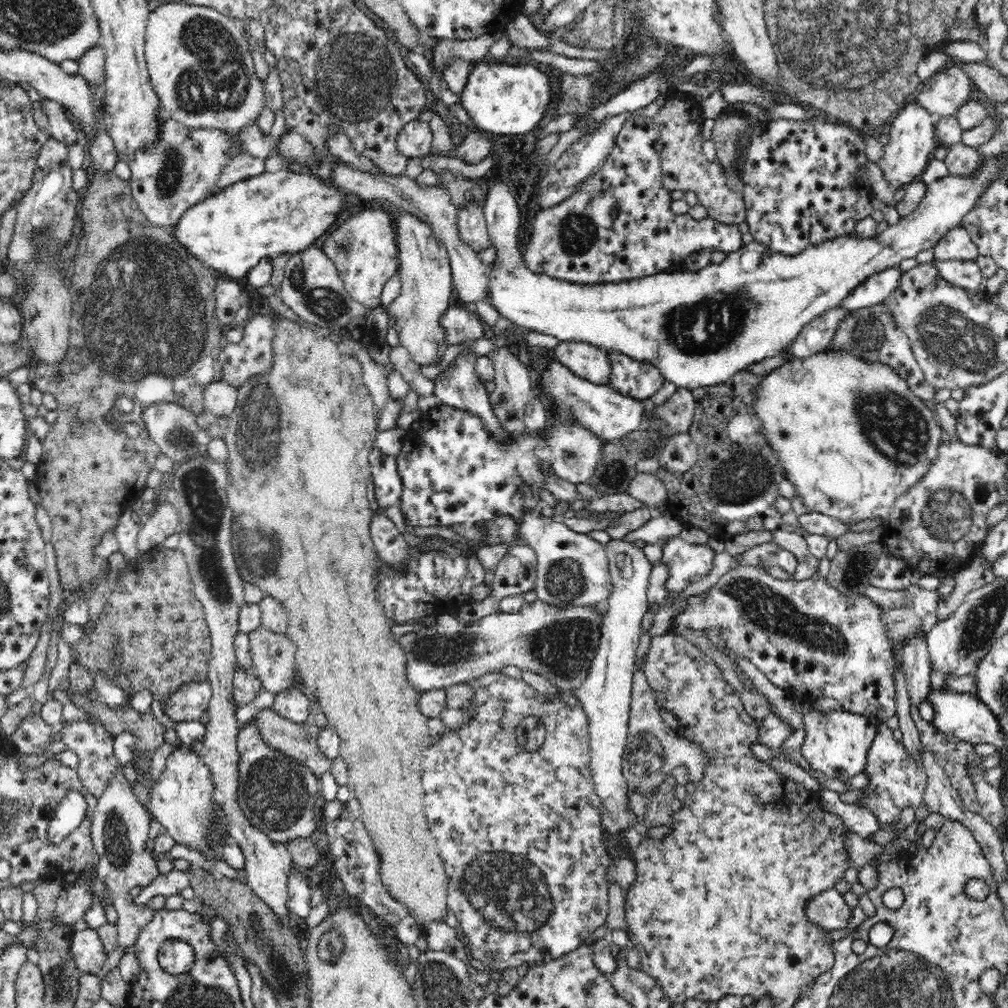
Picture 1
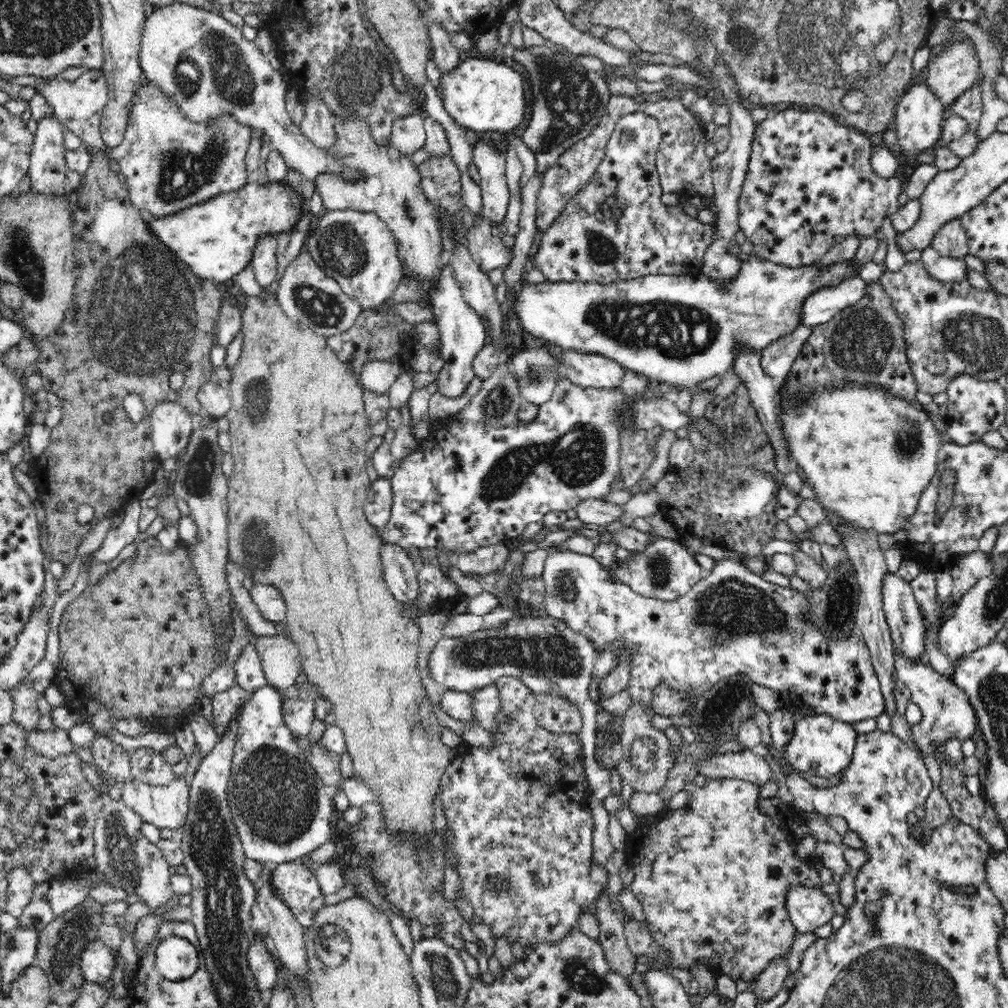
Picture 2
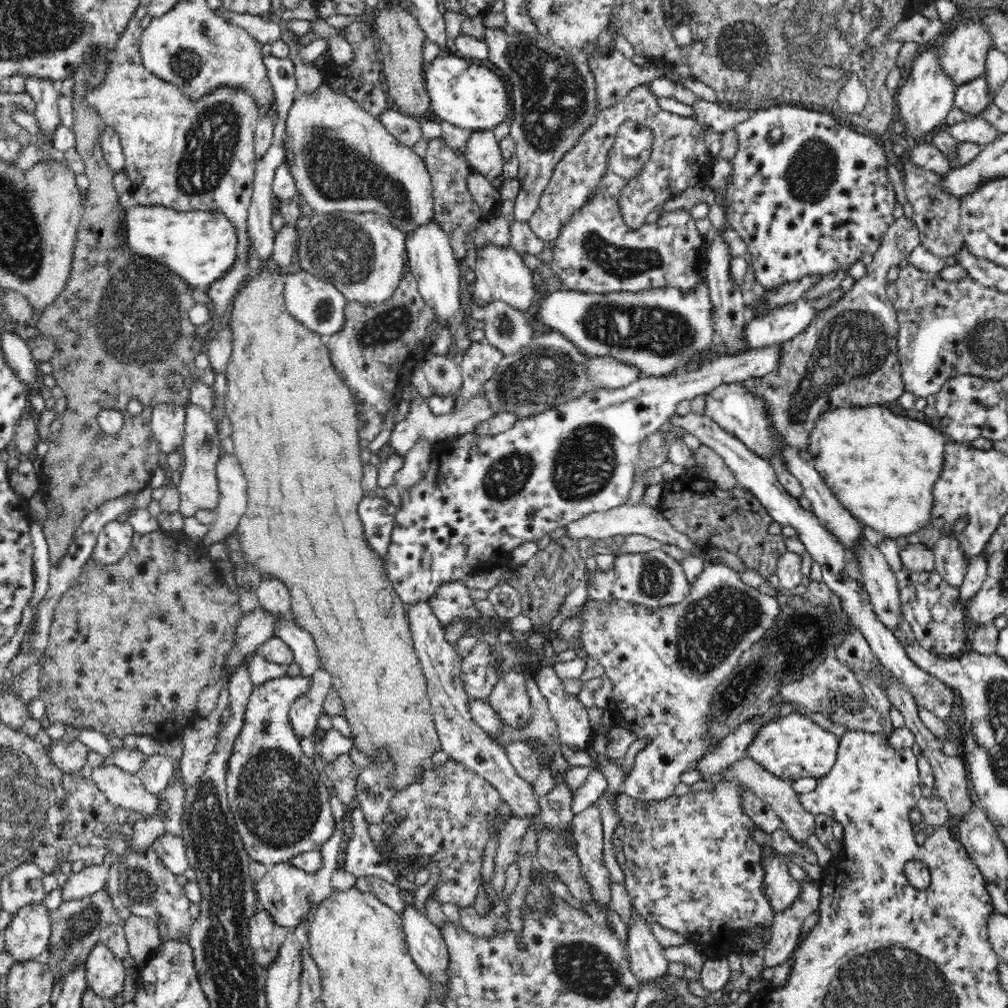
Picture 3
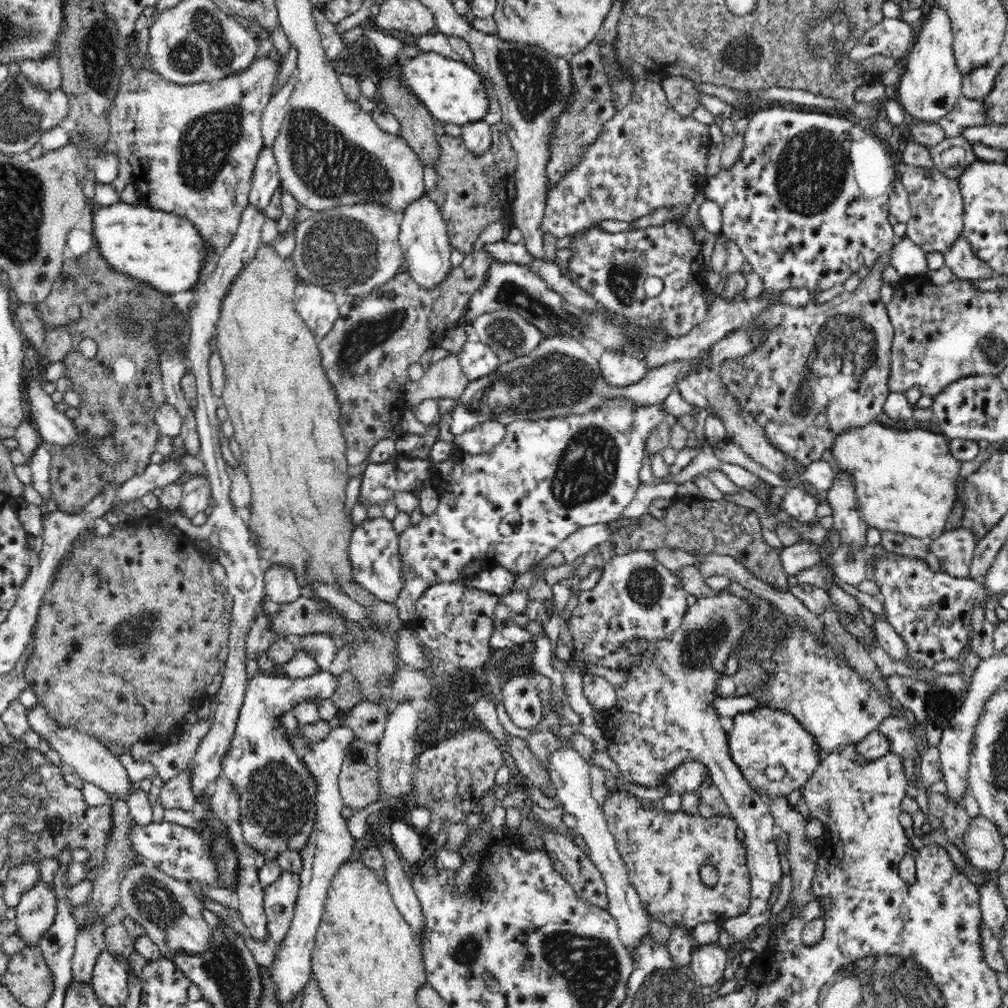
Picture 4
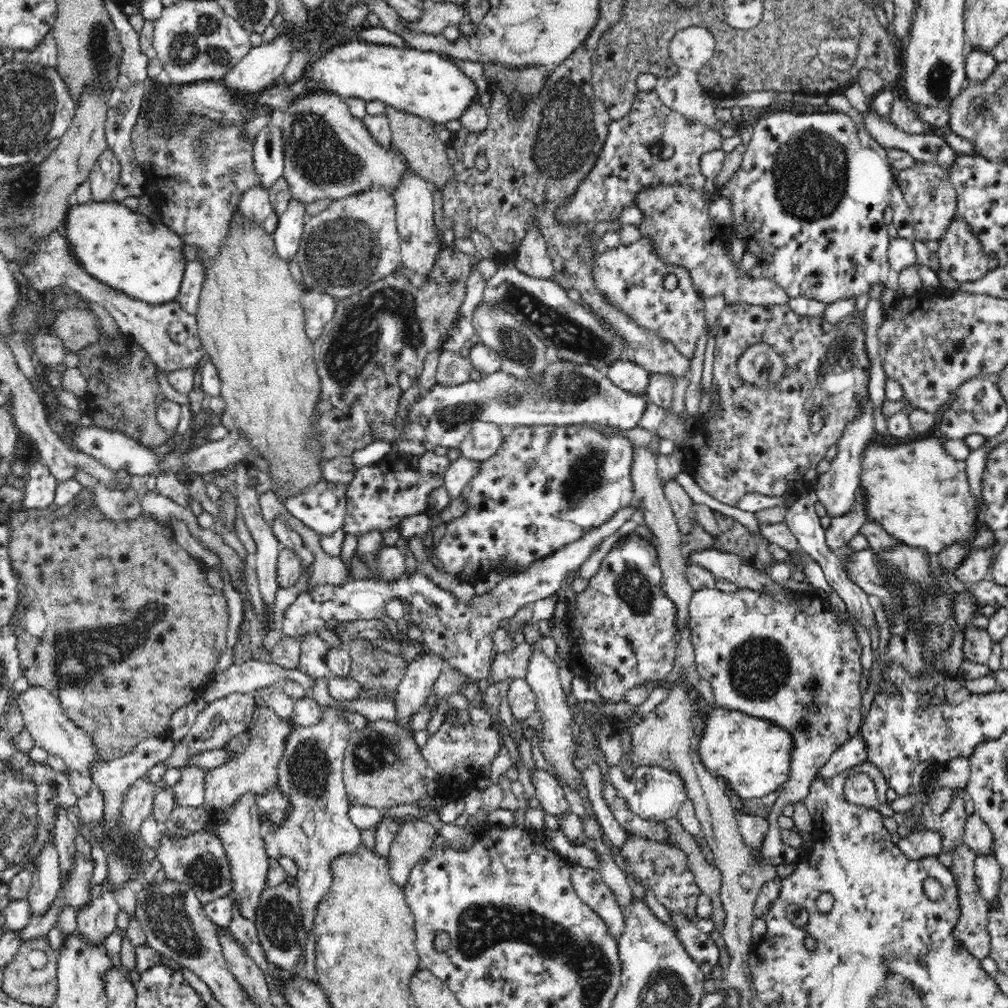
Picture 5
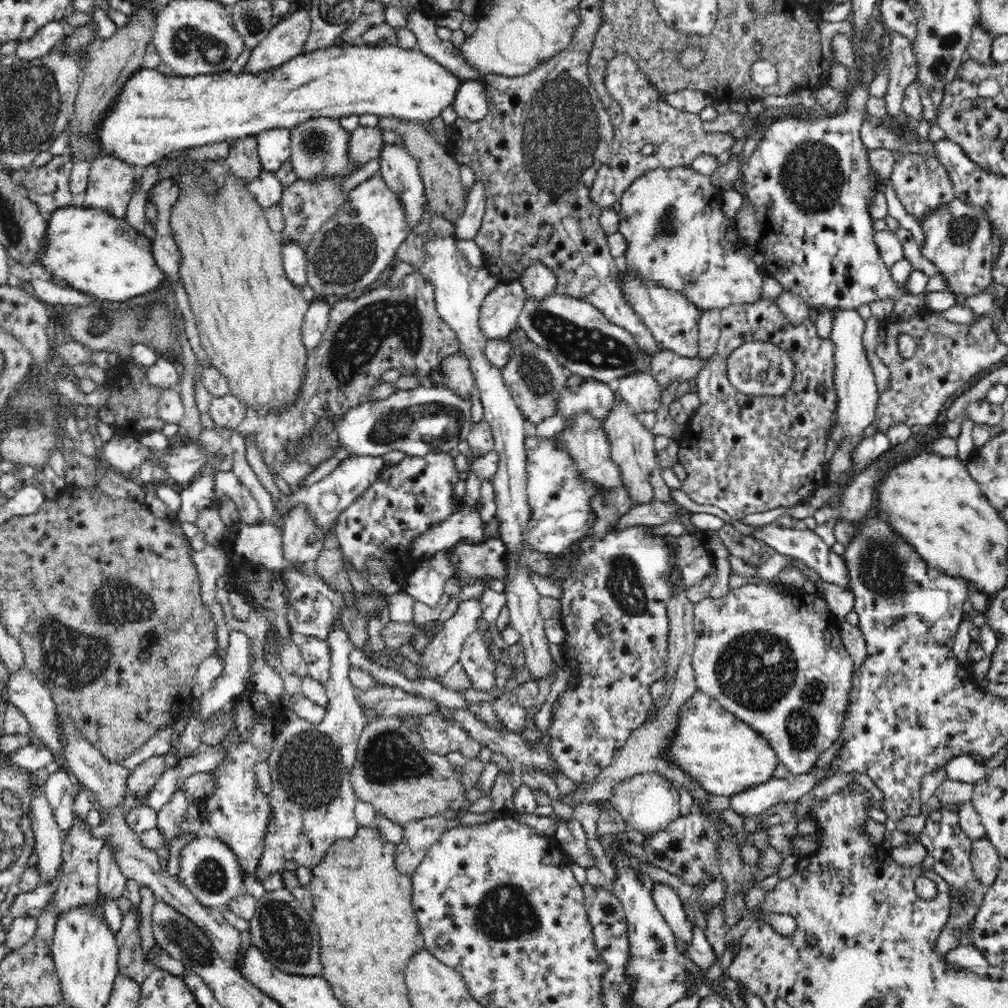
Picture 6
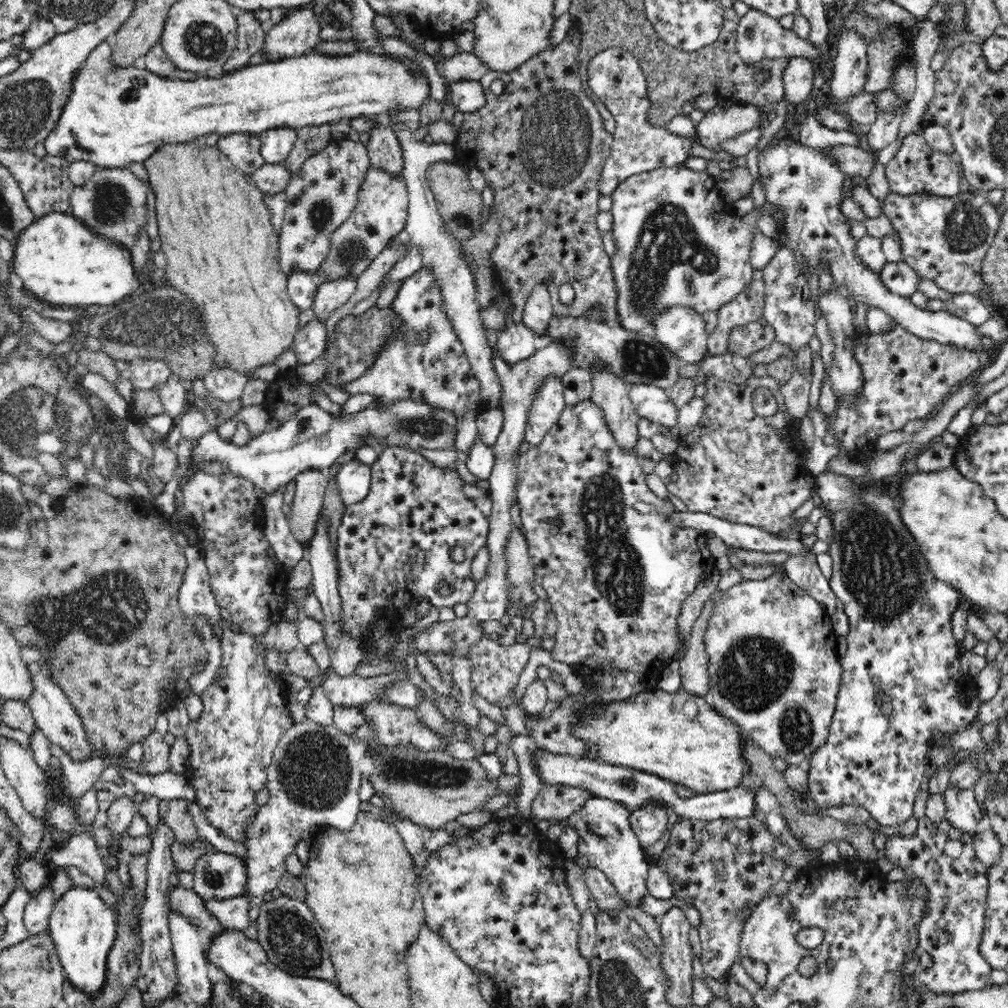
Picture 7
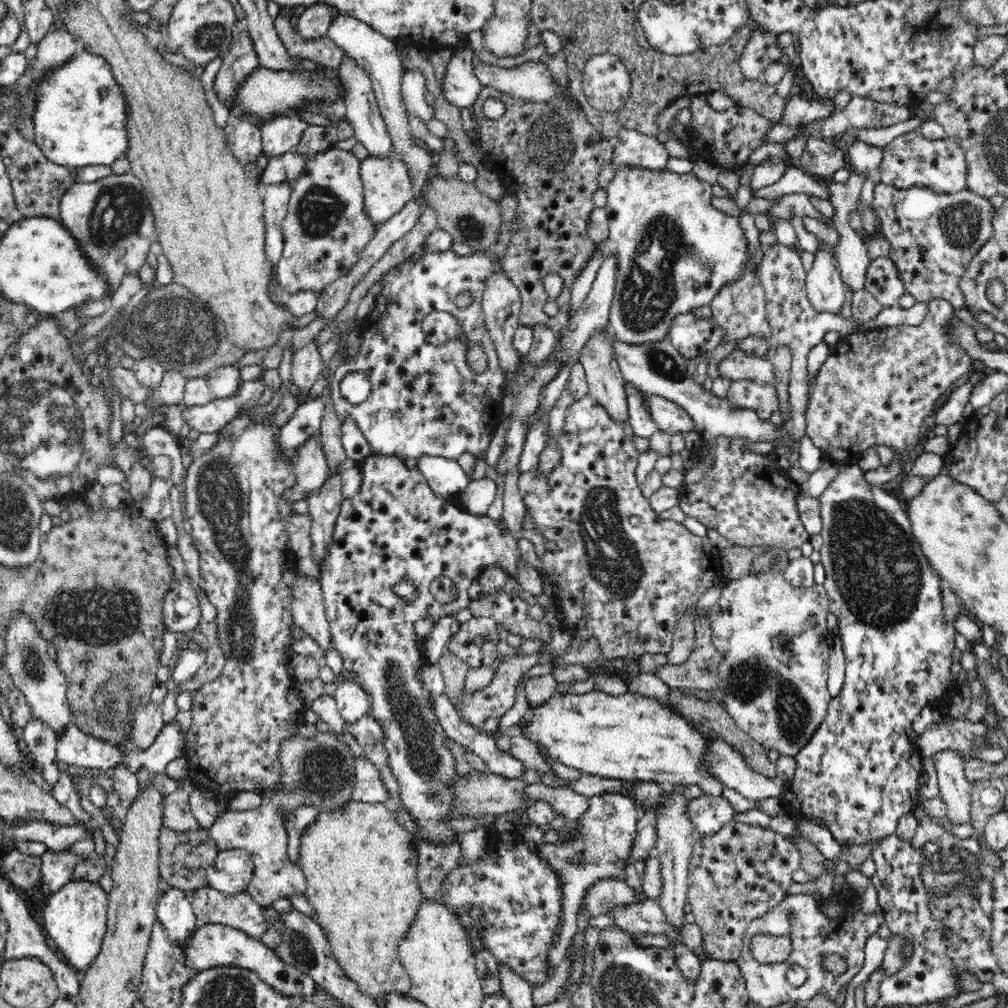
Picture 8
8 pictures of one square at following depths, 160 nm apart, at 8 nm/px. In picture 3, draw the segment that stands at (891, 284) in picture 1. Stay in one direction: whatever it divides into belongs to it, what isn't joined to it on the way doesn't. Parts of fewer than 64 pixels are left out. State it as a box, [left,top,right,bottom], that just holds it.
[745,287,843,350]

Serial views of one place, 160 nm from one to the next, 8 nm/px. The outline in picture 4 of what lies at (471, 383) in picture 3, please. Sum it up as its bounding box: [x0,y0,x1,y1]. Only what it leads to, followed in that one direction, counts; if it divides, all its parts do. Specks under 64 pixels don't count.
[457,337,500,382]

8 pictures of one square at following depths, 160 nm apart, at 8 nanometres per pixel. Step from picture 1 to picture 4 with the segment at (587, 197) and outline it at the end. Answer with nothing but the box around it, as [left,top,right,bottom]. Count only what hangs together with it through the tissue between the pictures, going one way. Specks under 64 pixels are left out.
[568,220,706,337]

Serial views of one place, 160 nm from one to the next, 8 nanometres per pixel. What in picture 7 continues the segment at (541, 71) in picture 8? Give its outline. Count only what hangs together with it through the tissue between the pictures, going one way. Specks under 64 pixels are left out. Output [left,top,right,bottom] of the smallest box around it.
[436,50,489,84]

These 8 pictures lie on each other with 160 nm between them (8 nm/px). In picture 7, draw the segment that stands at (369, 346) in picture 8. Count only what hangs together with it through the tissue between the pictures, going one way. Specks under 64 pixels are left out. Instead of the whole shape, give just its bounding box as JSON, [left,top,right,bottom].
[343,267,485,424]

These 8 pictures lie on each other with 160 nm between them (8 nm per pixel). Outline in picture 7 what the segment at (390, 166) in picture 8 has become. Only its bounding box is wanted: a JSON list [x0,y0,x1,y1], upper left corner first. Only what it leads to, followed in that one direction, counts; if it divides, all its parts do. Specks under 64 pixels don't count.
[316,167,408,282]

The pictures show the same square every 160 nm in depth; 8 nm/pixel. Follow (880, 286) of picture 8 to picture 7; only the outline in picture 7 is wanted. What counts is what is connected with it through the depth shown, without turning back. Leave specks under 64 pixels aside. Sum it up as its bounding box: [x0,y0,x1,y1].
[879,261,920,298]

